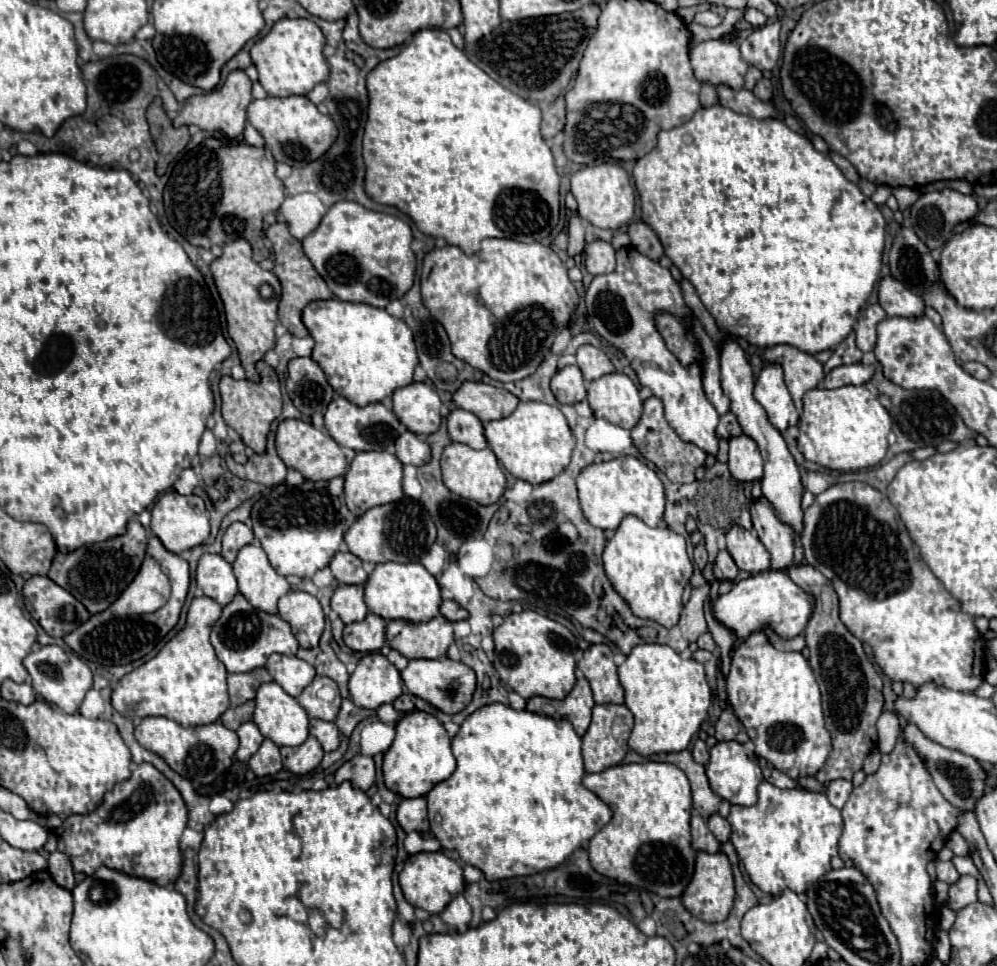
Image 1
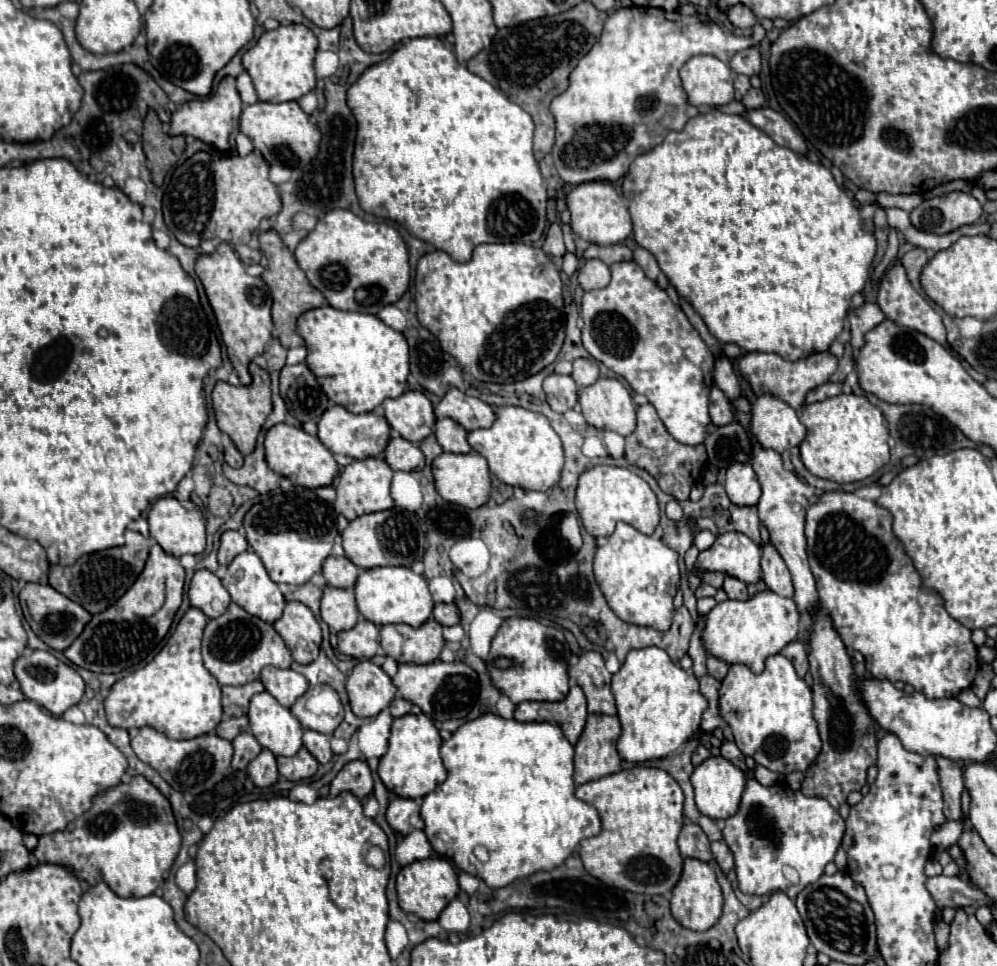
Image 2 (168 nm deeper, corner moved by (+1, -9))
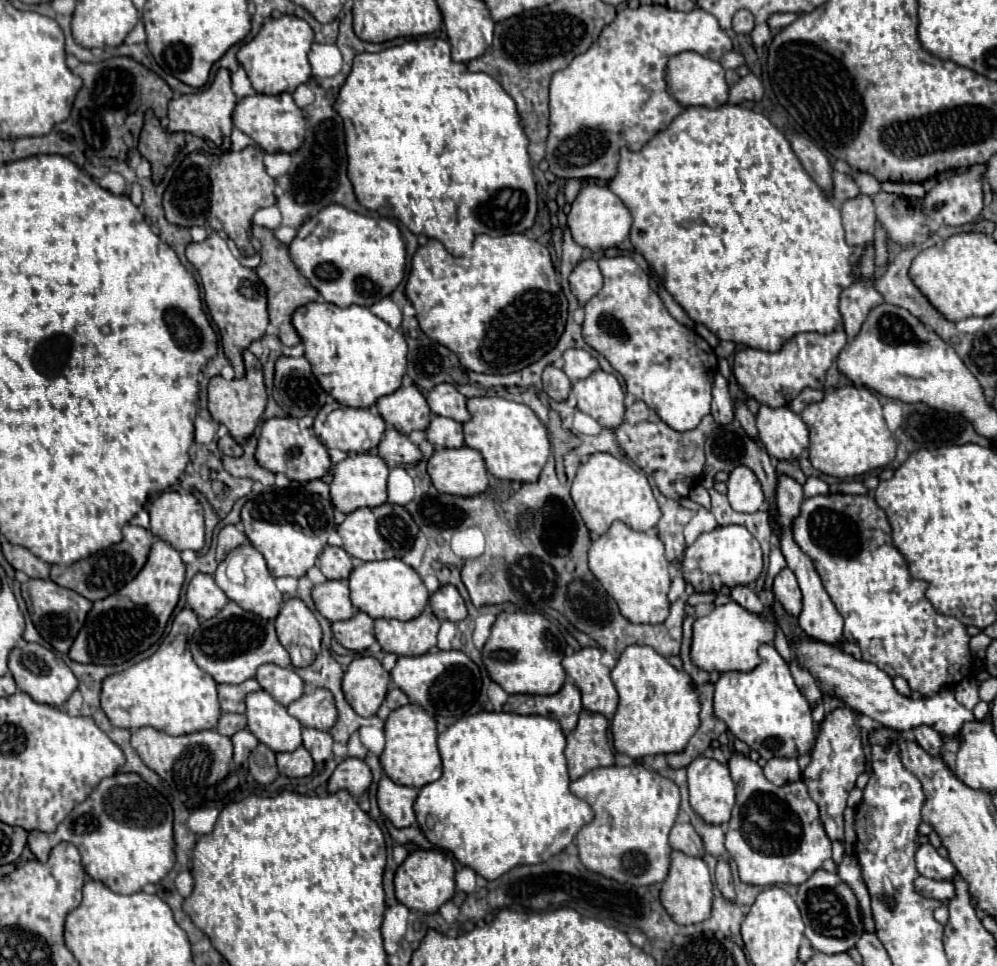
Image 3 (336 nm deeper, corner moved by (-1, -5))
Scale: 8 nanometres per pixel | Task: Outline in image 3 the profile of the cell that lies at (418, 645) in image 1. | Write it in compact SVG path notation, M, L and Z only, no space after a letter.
M430 609L410 621L376 619L376 641L386 653L396 655L424 655L436 647L436 635L440 621Z

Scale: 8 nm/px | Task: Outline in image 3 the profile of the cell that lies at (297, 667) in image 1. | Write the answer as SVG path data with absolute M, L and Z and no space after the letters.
M260 665L256 671L256 681L284 707L294 703L304 693L304 681L290 667Z

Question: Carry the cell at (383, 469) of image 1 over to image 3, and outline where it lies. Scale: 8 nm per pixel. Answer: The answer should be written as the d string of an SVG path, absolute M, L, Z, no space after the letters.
M354 453L348 455L334 467L332 483L330 483L330 497L336 509L342 513L352 513L358 507L378 507L386 503L386 481L388 481L388 465L378 455L370 453Z

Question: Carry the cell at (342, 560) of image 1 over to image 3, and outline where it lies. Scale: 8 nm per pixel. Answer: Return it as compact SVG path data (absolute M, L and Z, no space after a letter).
M328 545L320 553L316 565L326 579L348 579L350 571L354 569L352 557L342 547L332 547L332 545Z

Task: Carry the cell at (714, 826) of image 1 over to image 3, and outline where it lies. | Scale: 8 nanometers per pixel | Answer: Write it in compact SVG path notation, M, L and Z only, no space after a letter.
M720 861L720 863L718 863L718 867L716 867L716 885L718 885L718 889L720 889L722 897L724 897L726 901L734 903L736 893L734 893L734 885L732 885L730 867L728 867L728 863L726 863L726 861Z

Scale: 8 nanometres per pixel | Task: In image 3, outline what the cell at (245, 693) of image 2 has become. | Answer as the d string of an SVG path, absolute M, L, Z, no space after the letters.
M246 679L244 683L238 683L238 685L218 685L220 709L224 713L244 713L246 695L252 691L258 691L258 689L260 689L260 685L256 679Z

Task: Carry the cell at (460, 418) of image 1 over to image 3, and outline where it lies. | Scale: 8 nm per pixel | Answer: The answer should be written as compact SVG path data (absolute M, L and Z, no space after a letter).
M432 417L428 429L426 429L426 439L434 447L452 447L458 449L464 445L462 437L462 425L454 419L448 417Z

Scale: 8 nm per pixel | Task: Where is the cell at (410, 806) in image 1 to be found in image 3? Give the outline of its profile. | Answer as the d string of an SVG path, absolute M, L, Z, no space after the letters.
M386 775L378 783L378 793L376 793L378 807L394 827L410 827L416 823L414 809L412 809L416 797L418 791L414 787L398 785Z

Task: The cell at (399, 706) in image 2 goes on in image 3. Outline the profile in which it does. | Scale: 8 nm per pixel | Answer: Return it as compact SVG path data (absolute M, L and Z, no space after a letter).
M392 687L392 689L388 691L388 695L386 695L386 705L388 705L390 709L398 709L398 707L402 707L402 705L406 705L406 703L408 703L408 697L406 697L406 693L402 693L402 689Z

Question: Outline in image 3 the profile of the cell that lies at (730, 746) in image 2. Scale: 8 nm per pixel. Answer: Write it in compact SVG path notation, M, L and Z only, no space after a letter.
M734 753L730 757L728 769L736 785L736 805L726 831L726 849L738 865L740 879L752 885L778 885L778 883L800 885L814 871L818 871L822 863L832 855L832 843L822 829L822 821L818 817L818 805L808 797L806 785L802 781L796 781L778 787L764 777L762 767L756 761L750 761L740 753Z

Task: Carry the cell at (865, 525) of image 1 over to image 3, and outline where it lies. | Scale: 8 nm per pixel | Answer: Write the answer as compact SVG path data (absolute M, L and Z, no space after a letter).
M816 495L804 499L800 515L792 521L792 533L798 547L812 559L826 593L844 617L844 633L850 633L858 643L864 661L874 663L890 677L904 677L910 689L924 697L932 697L972 673L966 627L956 617L936 613L924 595L926 583L910 577L906 559L892 545L886 513L876 505L872 495Z

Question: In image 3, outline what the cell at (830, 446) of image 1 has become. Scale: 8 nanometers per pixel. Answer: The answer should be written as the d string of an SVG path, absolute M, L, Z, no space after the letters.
M848 385L828 393L822 401L810 403L802 411L802 421L810 431L810 461L824 475L856 477L888 465L896 455L896 439L886 427L882 405L866 387Z

